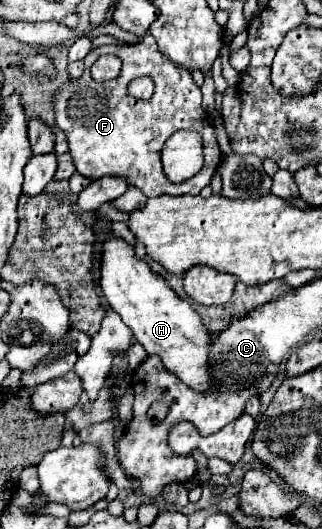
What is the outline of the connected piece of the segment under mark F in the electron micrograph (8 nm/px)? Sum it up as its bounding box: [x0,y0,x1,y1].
[53,34,221,198]

